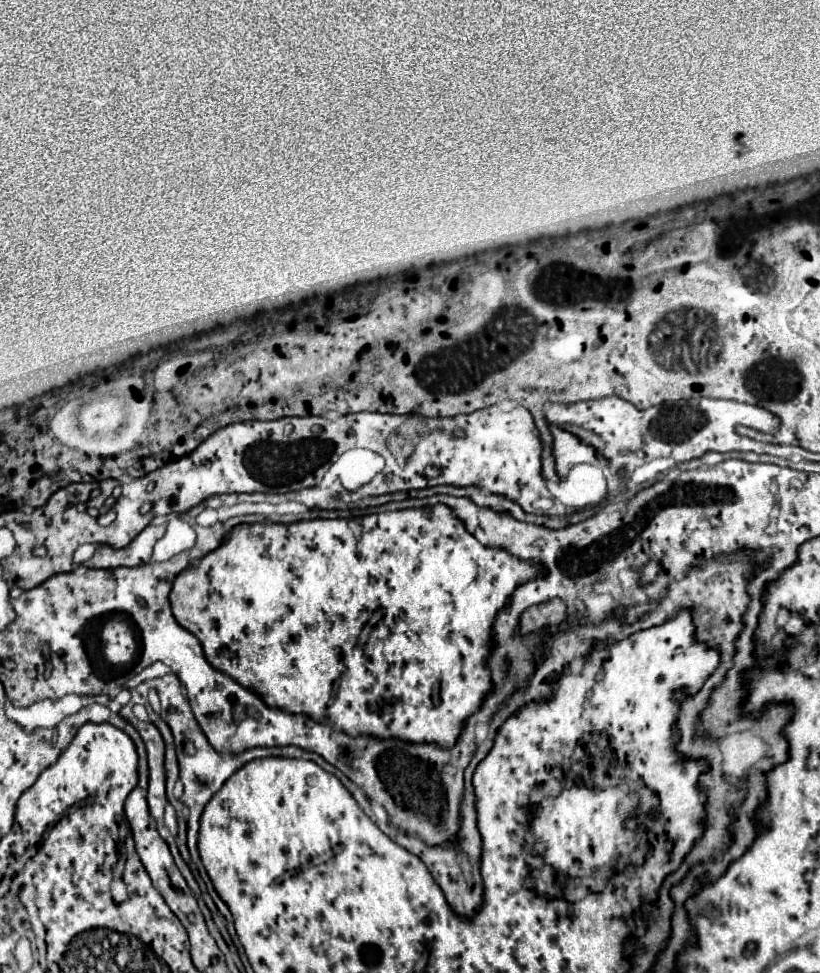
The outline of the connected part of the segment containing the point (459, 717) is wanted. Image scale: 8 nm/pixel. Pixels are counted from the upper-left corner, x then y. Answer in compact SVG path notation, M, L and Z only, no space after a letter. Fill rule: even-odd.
M439 503L435 507L423 509L401 509L401 511L387 511L387 513L373 513L361 519L363 533L359 537L353 535L349 529L347 519L311 519L311 521L297 521L291 525L283 523L243 523L235 525L227 539L203 559L199 559L195 569L181 571L173 581L173 591L169 595L171 611L175 621L193 633L207 657L207 661L223 671L225 675L233 677L239 685L259 695L269 707L281 709L285 713L301 713L311 717L317 723L325 723L331 729L339 729L349 737L369 735L375 739L401 739L413 745L433 743L441 749L449 749L455 745L467 719L479 711L483 701L487 699L492 689L491 669L487 665L491 651L495 649L493 641L493 621L497 613L509 607L513 591L537 577L543 577L543 567L535 561L523 561L509 553L503 547L485 547L479 543L465 527L461 519L455 517L453 509ZM381 609L383 619L375 625L369 639L359 643L359 633L369 621L369 617Z

